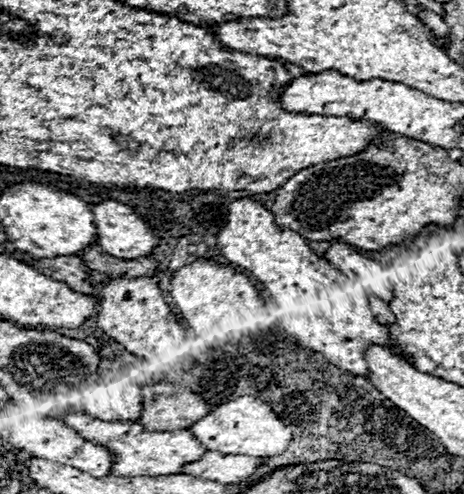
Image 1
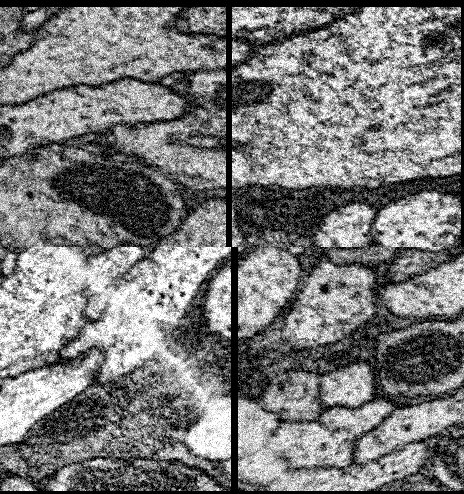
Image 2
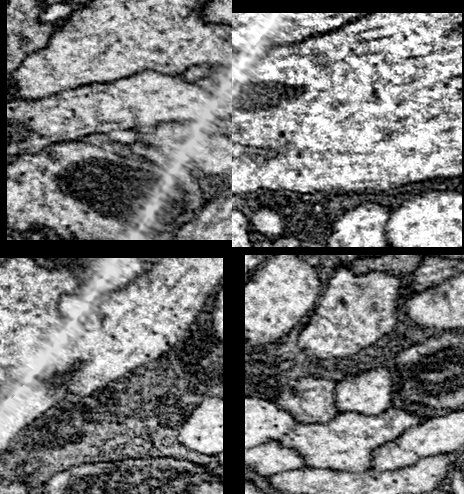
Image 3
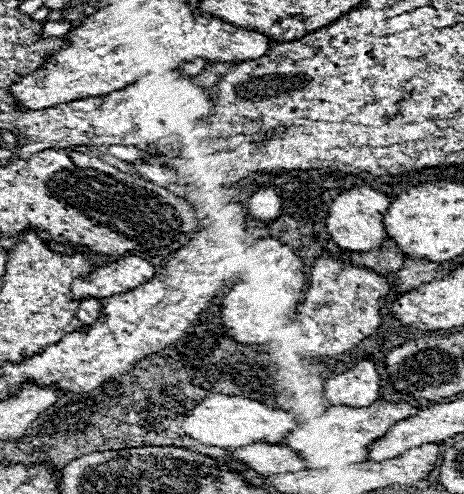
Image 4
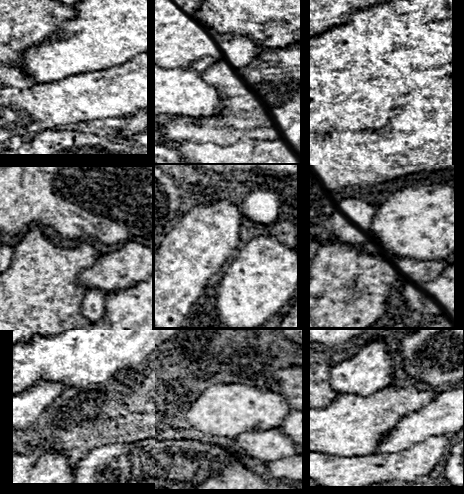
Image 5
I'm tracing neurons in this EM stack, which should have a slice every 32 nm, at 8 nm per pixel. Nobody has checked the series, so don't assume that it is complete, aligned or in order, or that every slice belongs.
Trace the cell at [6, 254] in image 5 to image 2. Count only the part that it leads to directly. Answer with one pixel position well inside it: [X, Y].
[6, 266]

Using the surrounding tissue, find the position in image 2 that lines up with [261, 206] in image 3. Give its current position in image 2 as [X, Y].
[250, 199]

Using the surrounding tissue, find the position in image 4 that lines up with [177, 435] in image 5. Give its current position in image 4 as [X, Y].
[175, 441]

